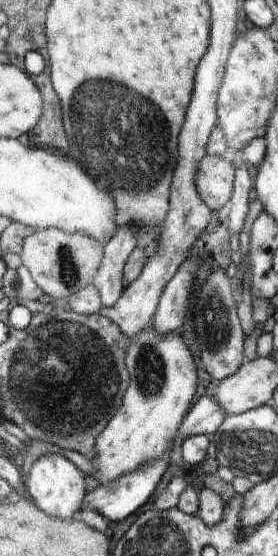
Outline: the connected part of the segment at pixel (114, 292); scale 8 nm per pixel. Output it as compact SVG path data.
M120 225L117 234L104 245L104 261L93 282L103 307L113 307L126 287L122 271L132 251L137 249L139 230L136 225Z

